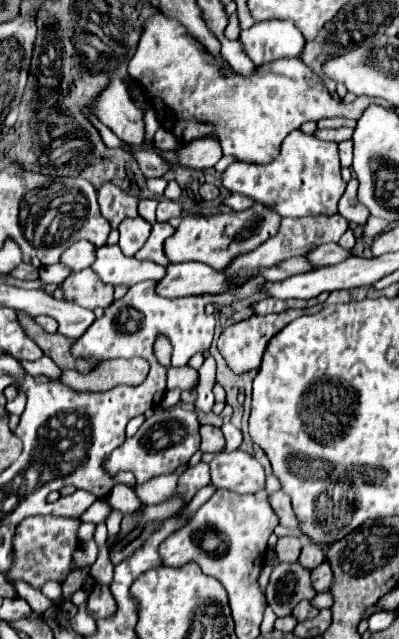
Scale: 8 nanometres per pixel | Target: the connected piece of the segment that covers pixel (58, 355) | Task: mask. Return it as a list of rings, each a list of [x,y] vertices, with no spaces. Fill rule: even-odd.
[[[18,312],[18,314],[20,314],[22,328],[42,348],[42,352],[46,356],[50,356],[60,366],[60,370],[64,370],[64,368],[76,368],[80,372],[90,372],[96,366],[96,364],[88,364],[88,360],[80,360],[80,358],[74,358],[70,354],[70,346],[74,344],[74,340],[68,340],[66,336],[62,336],[58,332],[56,334],[48,334],[38,324],[34,324],[30,316],[24,316],[24,312]]]

